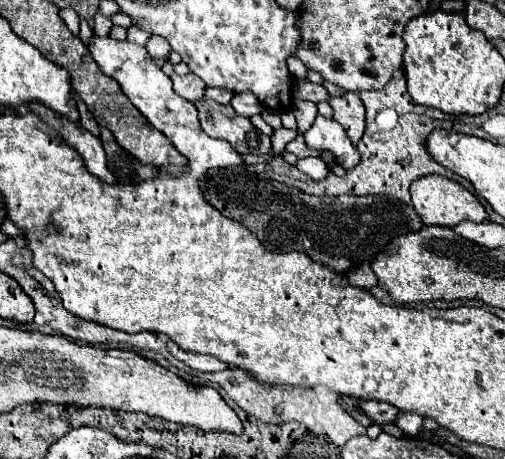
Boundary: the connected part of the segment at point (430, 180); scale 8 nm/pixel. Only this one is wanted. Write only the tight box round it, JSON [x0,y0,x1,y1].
[410,175,486,227]

